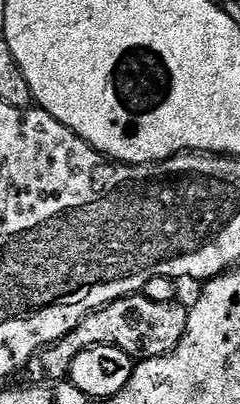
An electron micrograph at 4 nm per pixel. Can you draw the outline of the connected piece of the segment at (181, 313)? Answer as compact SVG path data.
M143 294L124 296L120 300L110 302L105 308L94 310L70 334L66 334L50 348L43 348L38 355L28 363L27 379L34 384L49 382L64 382L69 379L74 360L80 354L98 346L114 346L139 362L150 358L162 358L170 354L182 342L182 334L186 330L188 308L180 302L154 302Z

